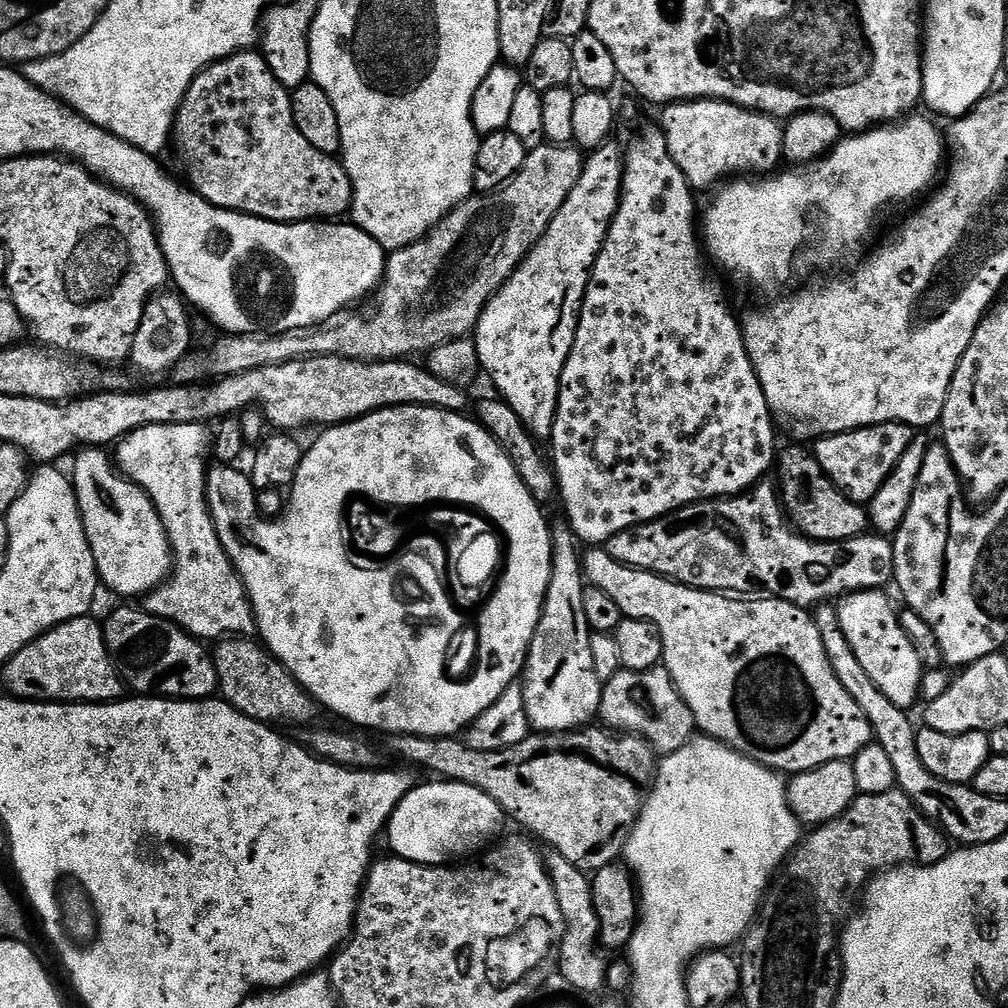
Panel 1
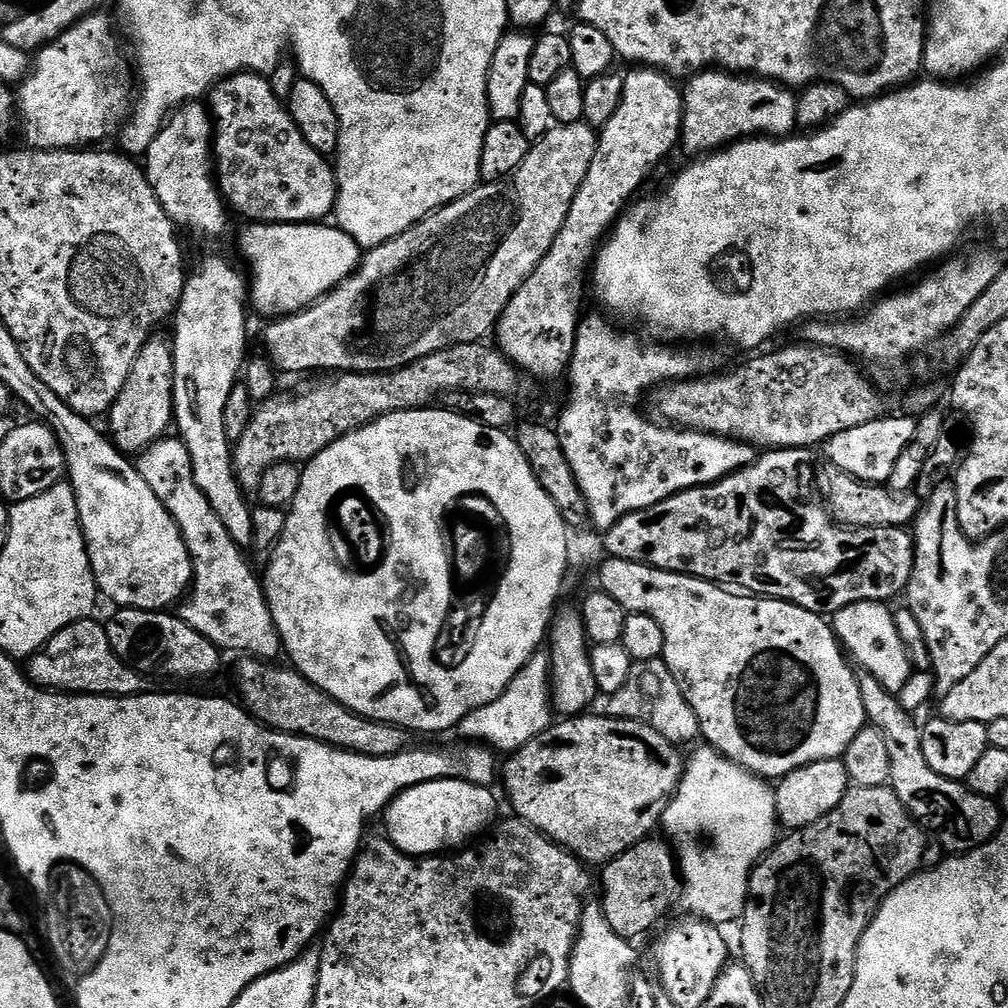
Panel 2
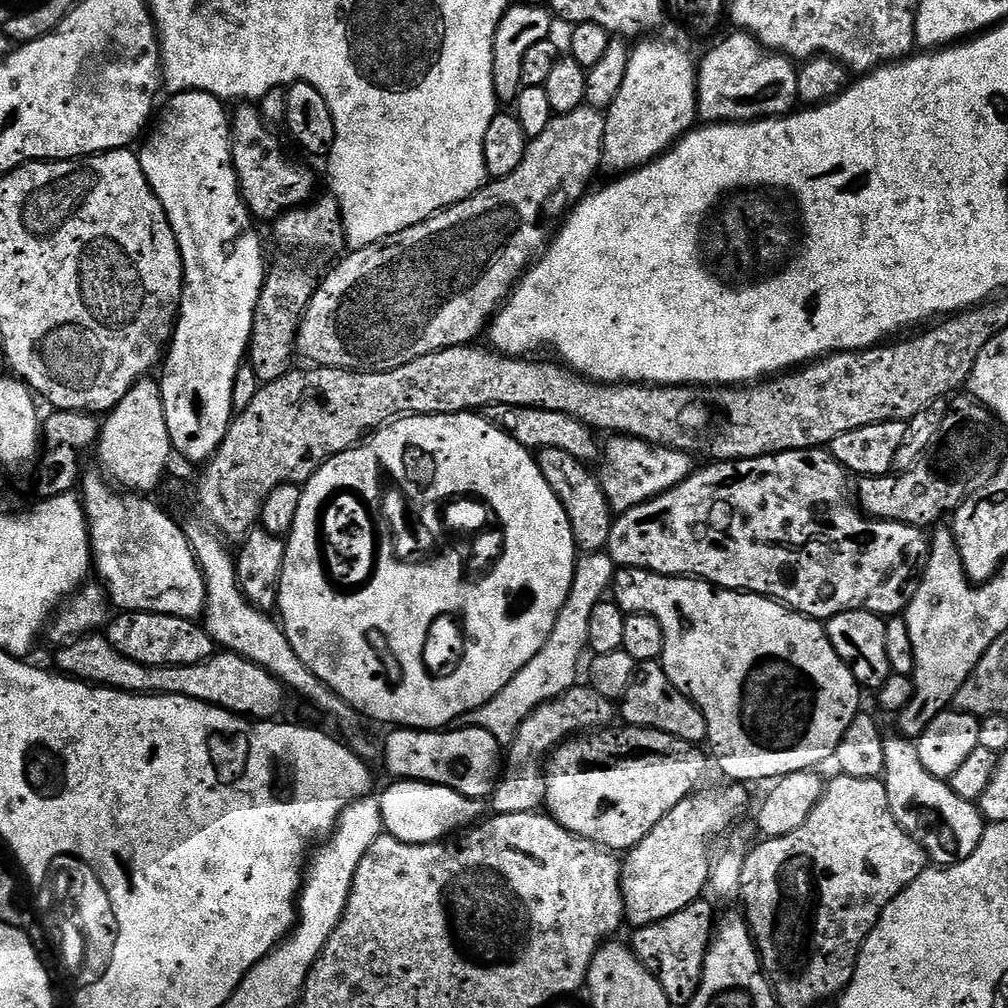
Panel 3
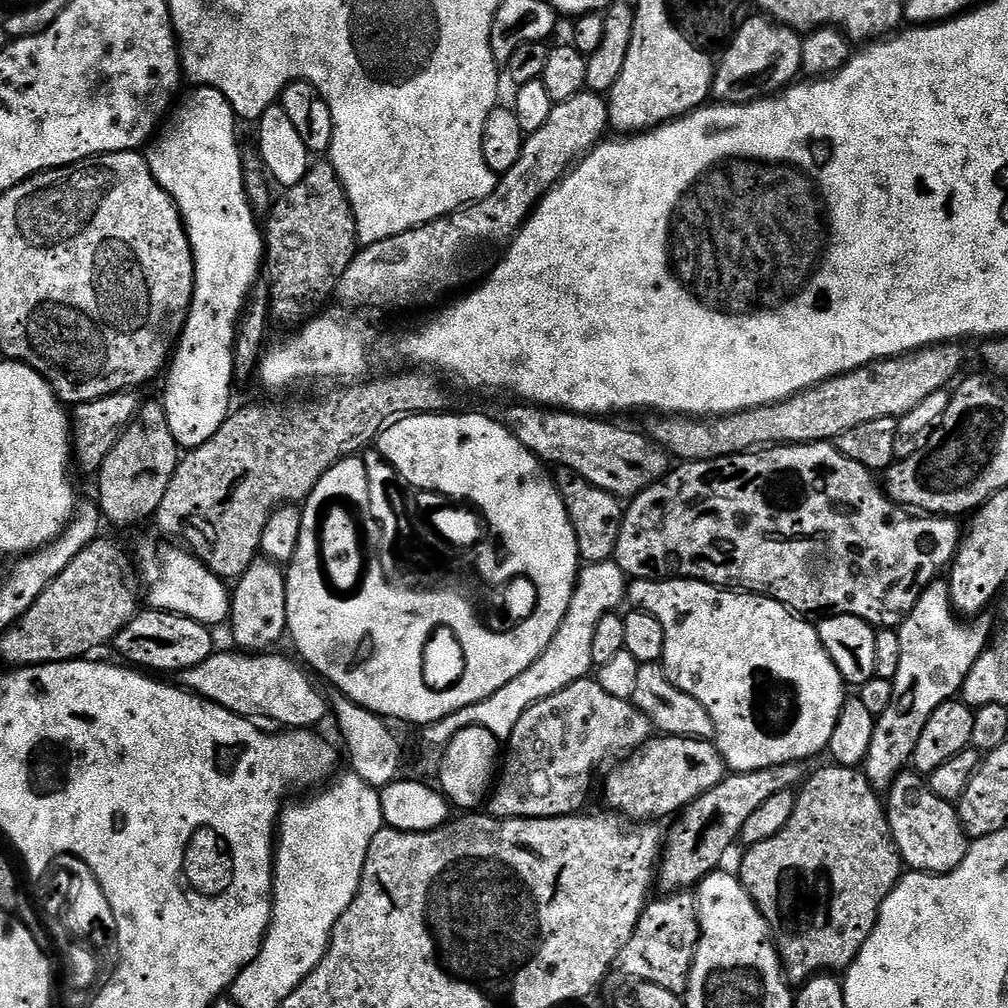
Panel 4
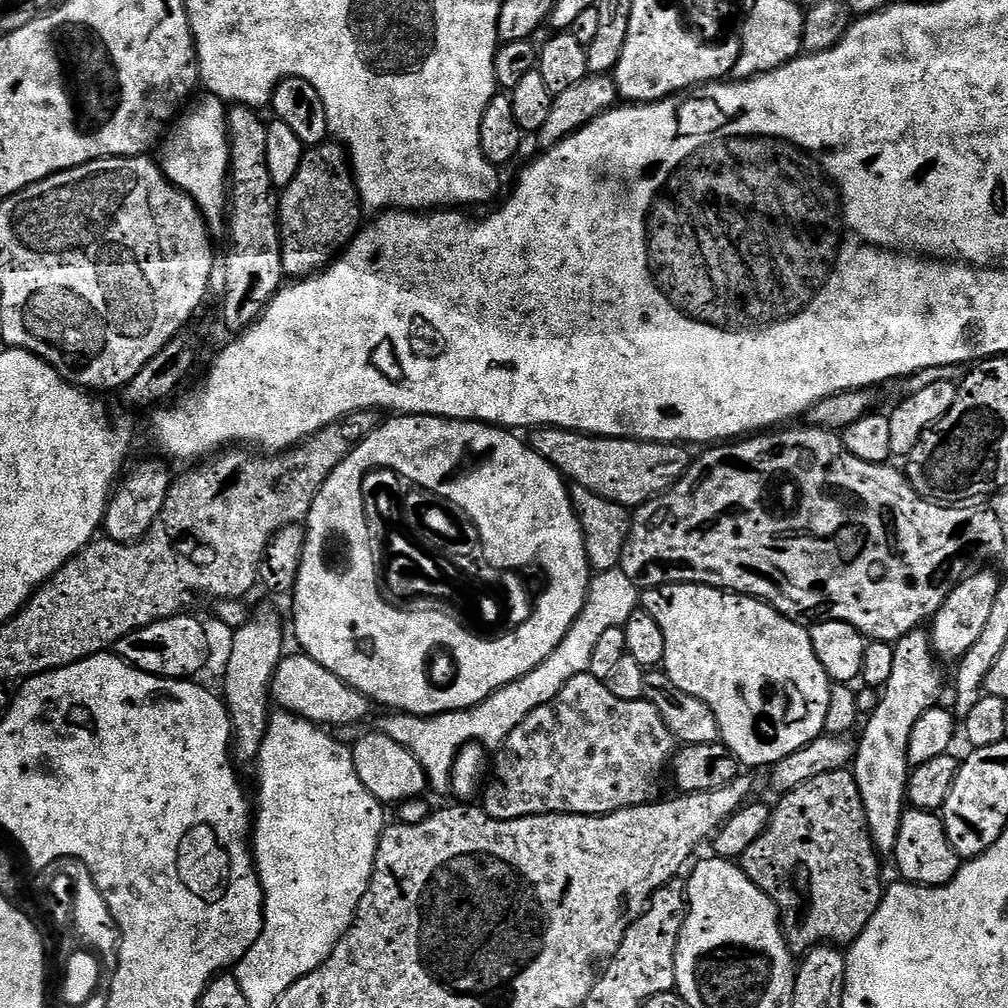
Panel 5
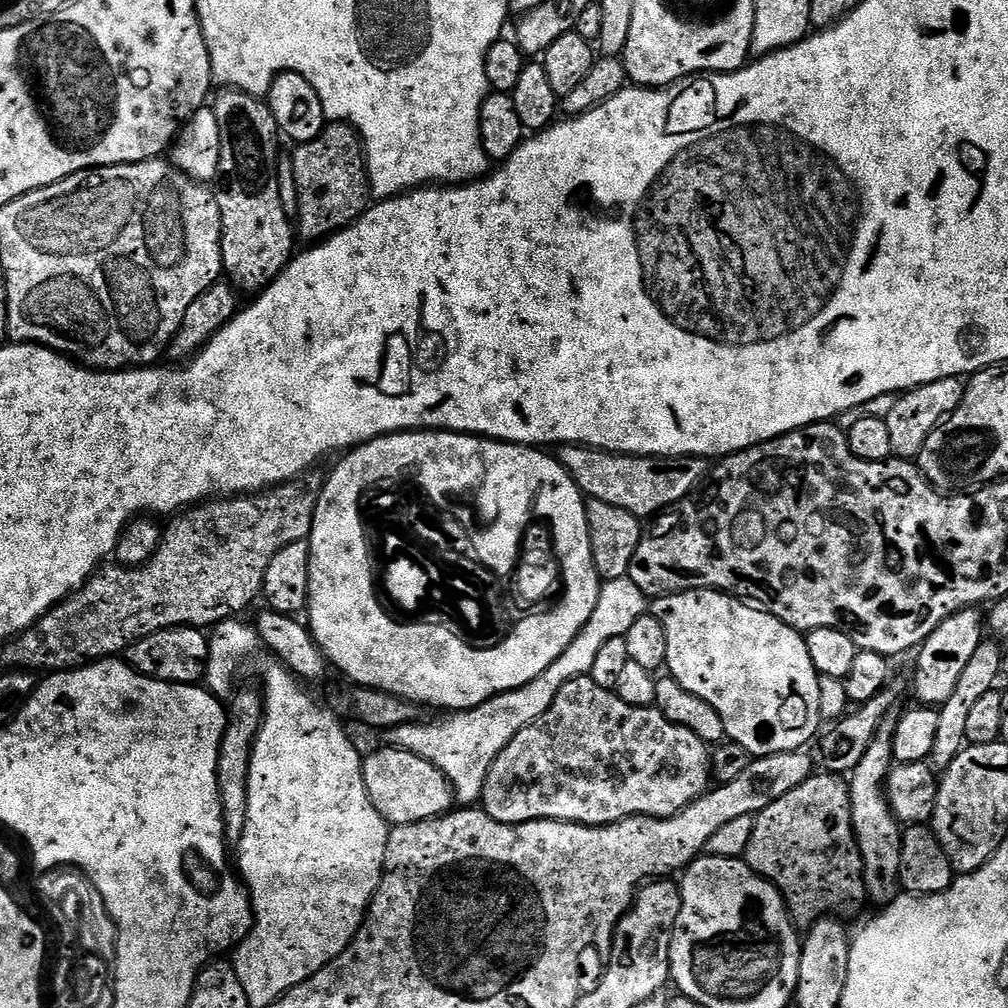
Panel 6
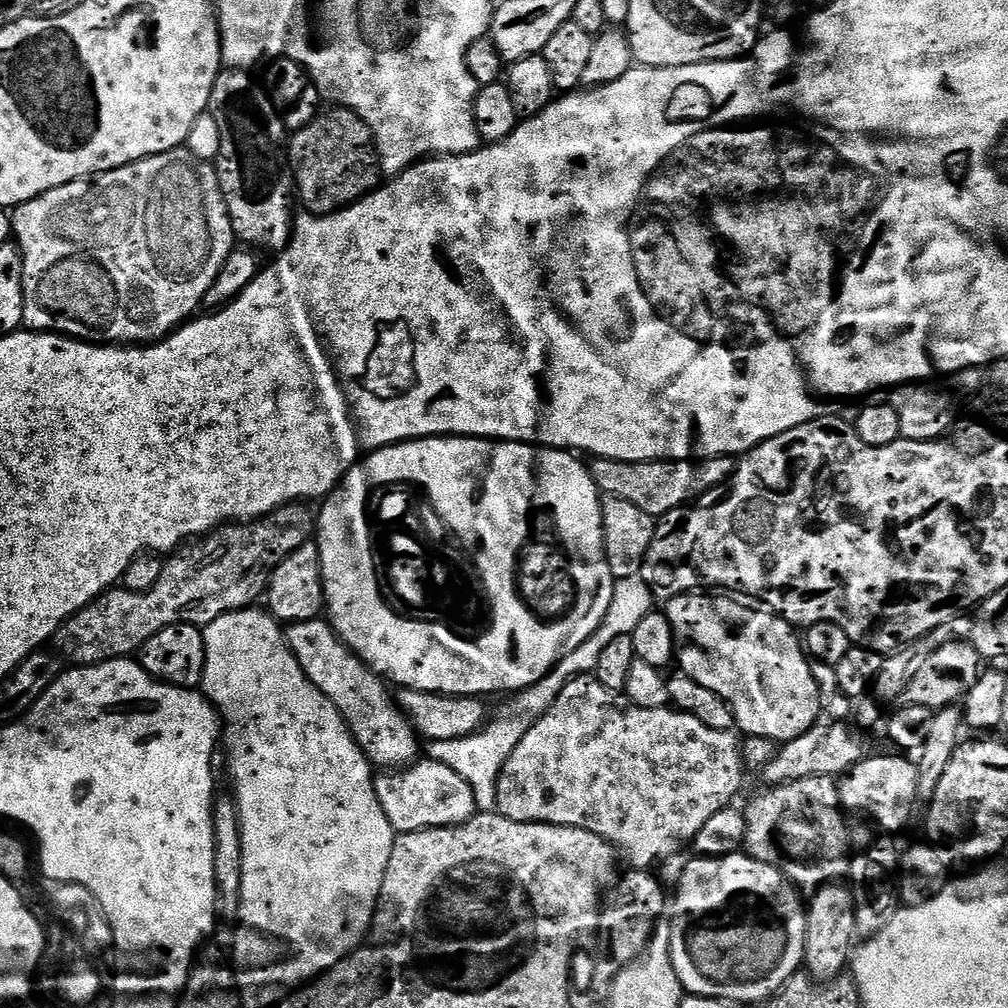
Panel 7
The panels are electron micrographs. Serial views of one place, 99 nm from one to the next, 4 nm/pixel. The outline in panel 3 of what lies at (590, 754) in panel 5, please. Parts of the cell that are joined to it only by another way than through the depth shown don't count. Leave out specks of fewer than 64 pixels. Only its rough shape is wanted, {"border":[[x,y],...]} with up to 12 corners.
{"border":[[574,687],[534,709],[507,745],[496,814],[544,804],[546,757],[607,729],[613,701]]}

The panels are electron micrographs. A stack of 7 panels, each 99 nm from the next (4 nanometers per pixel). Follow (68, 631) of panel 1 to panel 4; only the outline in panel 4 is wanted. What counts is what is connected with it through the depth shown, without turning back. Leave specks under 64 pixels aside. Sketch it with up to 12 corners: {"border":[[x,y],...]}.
{"border":[[213,651],[178,684],[234,714],[312,730],[330,700],[295,659]]}

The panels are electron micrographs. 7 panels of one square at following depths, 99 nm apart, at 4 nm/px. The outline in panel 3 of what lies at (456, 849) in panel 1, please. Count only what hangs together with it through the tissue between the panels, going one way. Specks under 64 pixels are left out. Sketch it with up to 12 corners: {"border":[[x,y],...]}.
{"border":[[397,779],[378,799],[384,832],[435,844],[475,825],[484,800]]}

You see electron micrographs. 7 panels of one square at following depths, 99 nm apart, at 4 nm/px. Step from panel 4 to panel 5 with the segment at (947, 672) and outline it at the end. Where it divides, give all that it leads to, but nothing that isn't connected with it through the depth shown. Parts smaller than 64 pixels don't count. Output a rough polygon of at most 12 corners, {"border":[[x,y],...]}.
{"border":[[929,633],[894,644],[894,671],[850,771],[881,857],[898,846],[910,732],[944,688]]}

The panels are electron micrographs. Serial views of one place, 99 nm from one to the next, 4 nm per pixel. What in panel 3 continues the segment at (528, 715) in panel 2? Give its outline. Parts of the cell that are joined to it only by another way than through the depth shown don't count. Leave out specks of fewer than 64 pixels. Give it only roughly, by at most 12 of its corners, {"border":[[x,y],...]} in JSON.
{"border":[[577,559],[570,594],[542,650],[498,695],[462,717],[516,737],[534,709],[577,687],[590,614],[618,565]]}

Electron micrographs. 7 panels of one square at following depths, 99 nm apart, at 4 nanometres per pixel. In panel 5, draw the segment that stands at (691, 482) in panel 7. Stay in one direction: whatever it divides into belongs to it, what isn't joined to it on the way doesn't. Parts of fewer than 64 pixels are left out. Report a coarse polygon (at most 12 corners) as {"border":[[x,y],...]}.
{"border":[[538,428],[565,481],[635,510],[694,456],[685,445]]}

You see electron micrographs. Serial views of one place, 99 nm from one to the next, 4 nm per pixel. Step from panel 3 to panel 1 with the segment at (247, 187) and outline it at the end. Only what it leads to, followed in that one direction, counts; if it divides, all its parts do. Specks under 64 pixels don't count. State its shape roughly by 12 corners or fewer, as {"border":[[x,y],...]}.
{"border":[[259,51],[176,111],[192,191],[279,224],[351,209]]}

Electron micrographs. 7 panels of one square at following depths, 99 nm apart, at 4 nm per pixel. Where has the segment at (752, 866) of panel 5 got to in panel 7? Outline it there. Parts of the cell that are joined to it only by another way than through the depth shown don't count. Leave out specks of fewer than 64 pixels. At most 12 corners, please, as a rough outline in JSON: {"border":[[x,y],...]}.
{"border":[[837,781],[777,784],[743,809],[747,855],[808,894],[843,881]]}

